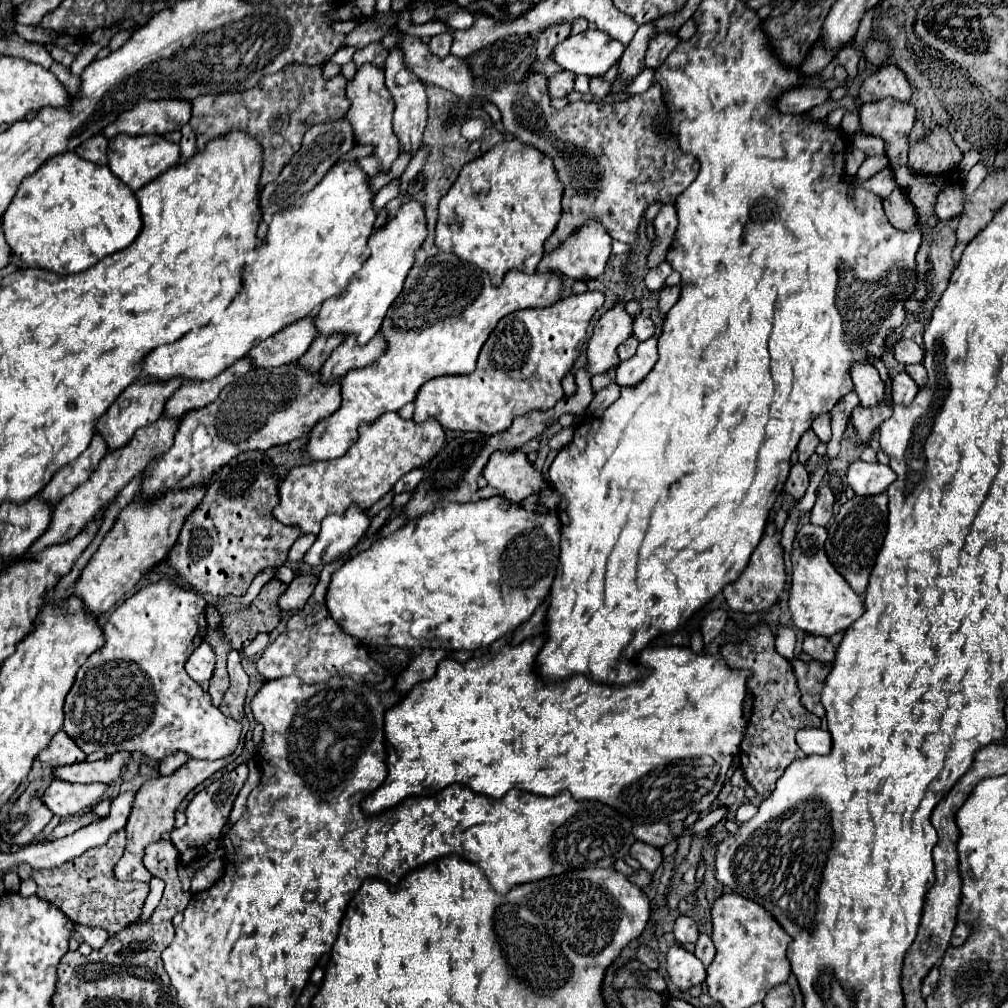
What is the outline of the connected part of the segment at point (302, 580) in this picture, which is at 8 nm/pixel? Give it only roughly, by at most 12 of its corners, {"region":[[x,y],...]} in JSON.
{"region":[[299,573],[279,599],[283,611],[303,609],[317,575]]}

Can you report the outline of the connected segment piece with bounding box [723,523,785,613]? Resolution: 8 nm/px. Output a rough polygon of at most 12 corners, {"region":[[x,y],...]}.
{"region":[[767,523],[743,575],[723,589],[733,611],[769,609],[785,585],[781,531]]}

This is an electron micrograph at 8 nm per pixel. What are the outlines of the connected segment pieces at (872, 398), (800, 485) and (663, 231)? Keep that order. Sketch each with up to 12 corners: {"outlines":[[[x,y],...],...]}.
{"outlines":[[[867,363],[851,369],[861,407],[877,407],[885,397],[879,371]],[[801,463],[791,467],[783,491],[795,501],[805,495],[809,475]],[[663,205],[653,221],[655,241],[647,269],[655,269],[673,241],[677,213]]]}

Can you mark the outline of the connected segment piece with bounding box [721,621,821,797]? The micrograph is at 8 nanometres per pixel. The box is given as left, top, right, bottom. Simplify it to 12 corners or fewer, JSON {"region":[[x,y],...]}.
{"region":[[761,623],[721,647],[749,669],[753,711],[741,741],[741,771],[763,797],[799,757],[803,727],[821,719],[801,705],[791,663]]}

